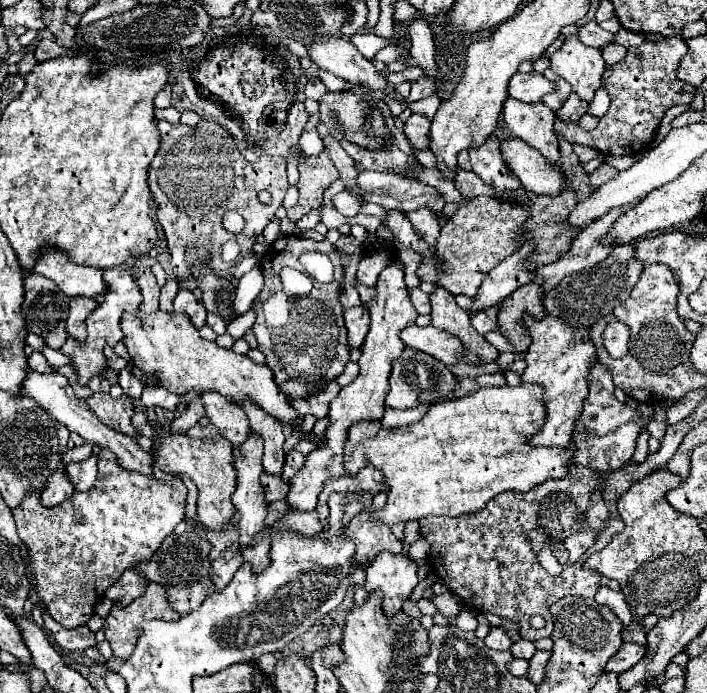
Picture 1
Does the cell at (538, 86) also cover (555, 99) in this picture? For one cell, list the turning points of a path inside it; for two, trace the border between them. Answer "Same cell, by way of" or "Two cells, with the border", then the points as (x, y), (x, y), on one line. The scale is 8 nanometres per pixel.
Two cells, with the border (541, 102), (543, 96), (546, 96), (548, 93), (551, 93), (555, 89), (555, 84), (553, 84), (549, 79), (546, 79), (542, 74)

